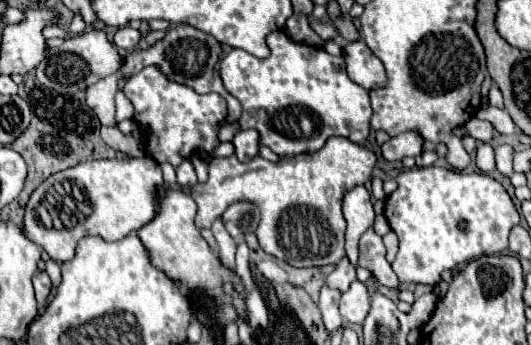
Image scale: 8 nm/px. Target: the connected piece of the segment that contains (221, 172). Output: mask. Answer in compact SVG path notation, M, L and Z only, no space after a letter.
M339 137L329 139L315 153L281 157L277 163L263 157L239 163L235 155L227 159L211 159L207 181L195 183L189 191L199 205L197 227L211 227L229 205L249 201L261 211L257 239L265 253L289 263L291 267L337 265L339 259L345 257L347 221L341 211L343 195L371 179L375 161L377 157L371 151Z

